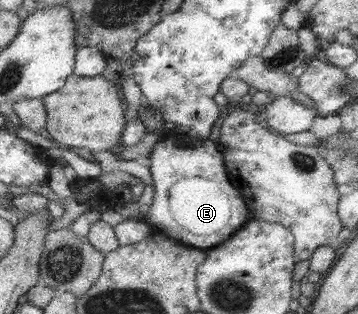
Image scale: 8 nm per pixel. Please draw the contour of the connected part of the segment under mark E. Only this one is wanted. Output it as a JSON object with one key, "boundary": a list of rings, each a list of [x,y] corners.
{"boundary":[[[171,133],[155,144],[150,159],[155,190],[144,221],[151,227],[187,246],[208,251],[228,241],[251,220],[249,204],[230,180],[225,156],[212,139],[191,145]]]}

